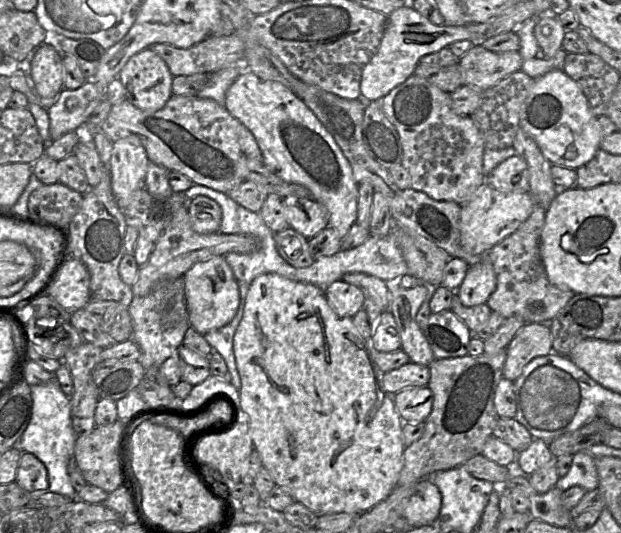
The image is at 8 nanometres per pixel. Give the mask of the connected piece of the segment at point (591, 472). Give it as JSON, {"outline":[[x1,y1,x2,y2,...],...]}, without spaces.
{"outline":[[579,451,573,455,569,472,560,477,556,486,566,491,573,486,580,486,587,492,598,488,599,478,595,457,587,451]]}

